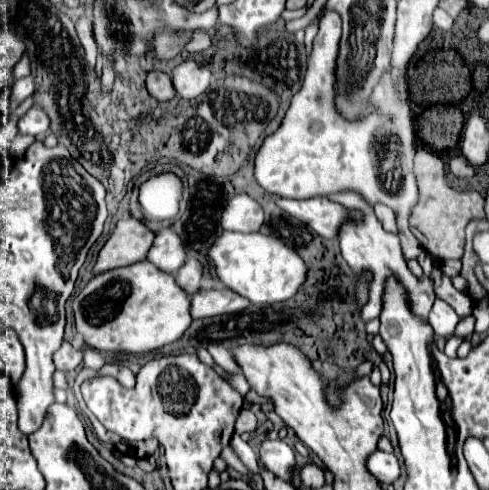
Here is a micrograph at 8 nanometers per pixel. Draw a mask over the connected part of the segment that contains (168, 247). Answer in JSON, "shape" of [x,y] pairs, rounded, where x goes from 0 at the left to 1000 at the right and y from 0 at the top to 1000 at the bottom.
{"shape":[[[348,465],[327,469],[303,514],[303,531],[335,555],[364,555],[364,547],[380,535],[380,510],[368,482]]]}

